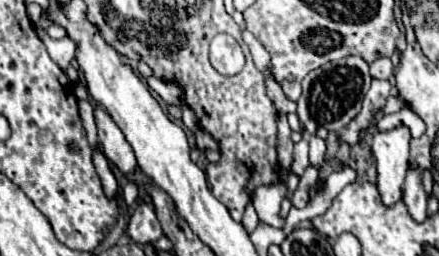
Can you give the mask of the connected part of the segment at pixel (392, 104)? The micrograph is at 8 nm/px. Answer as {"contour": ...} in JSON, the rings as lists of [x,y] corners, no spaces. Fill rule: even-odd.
{"contour":[[[392,76],[390,79],[391,83],[391,95],[387,99],[386,106],[383,107],[382,111],[384,114],[392,114],[397,112],[397,110],[401,110],[403,107],[404,108],[410,108],[409,105],[404,104],[398,99],[397,95],[395,94],[395,90],[397,90],[396,85],[395,85],[395,77]]]}

